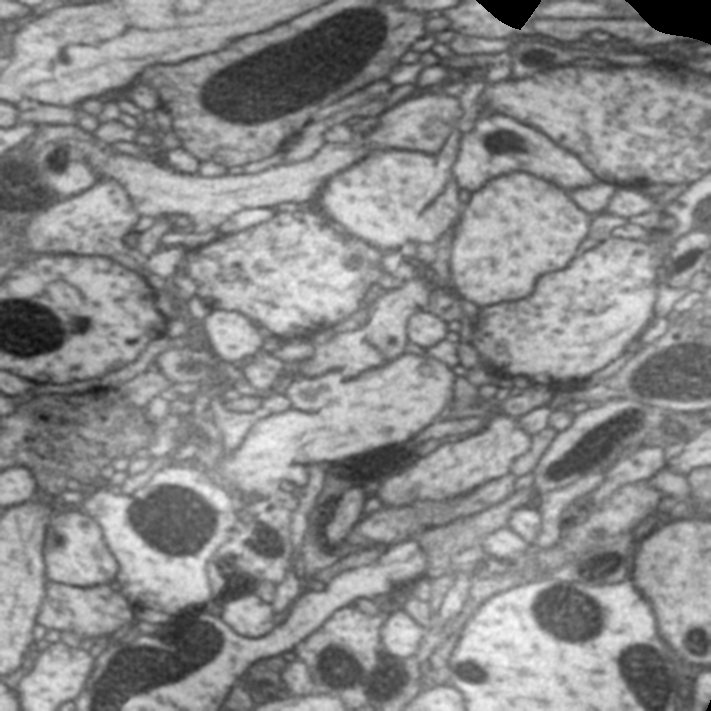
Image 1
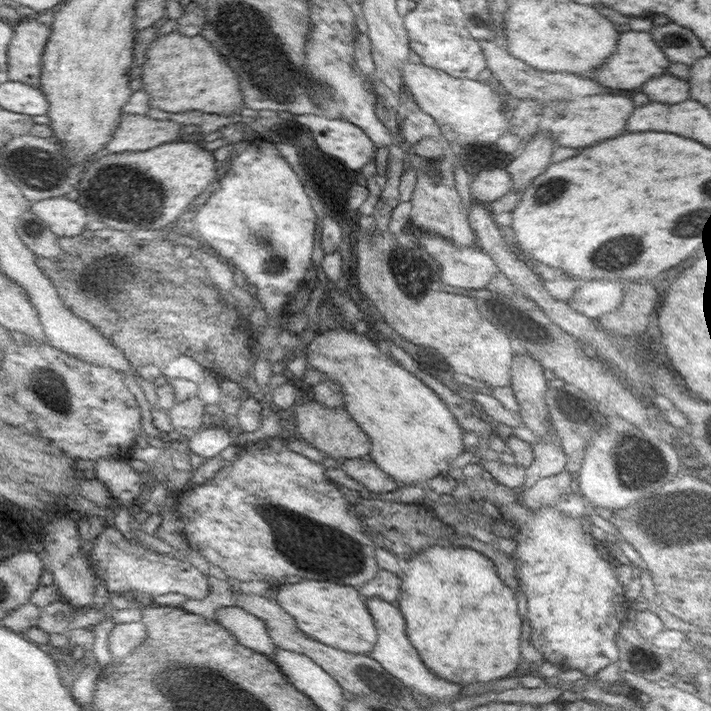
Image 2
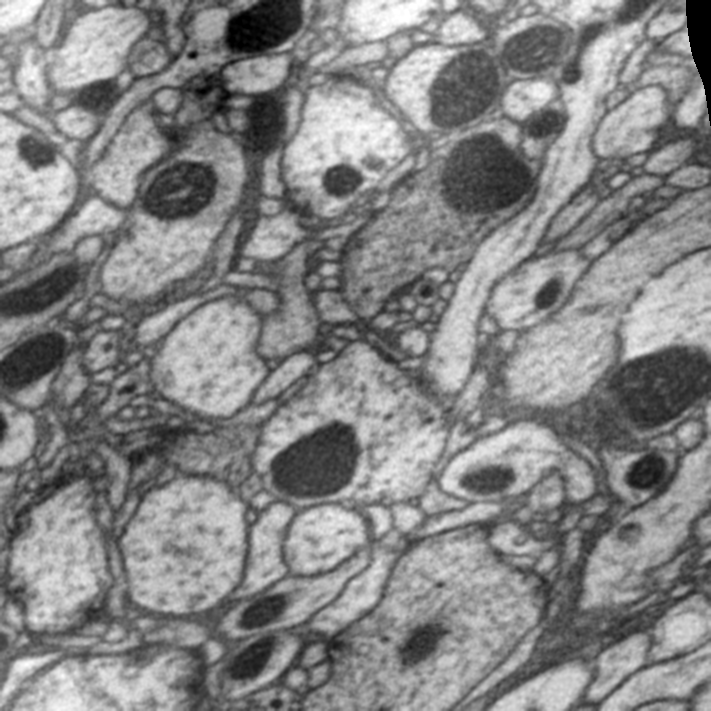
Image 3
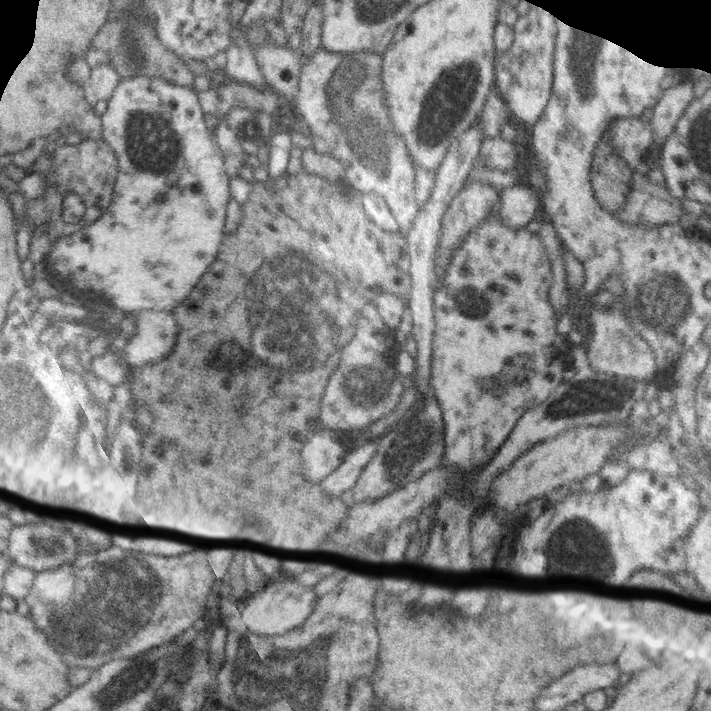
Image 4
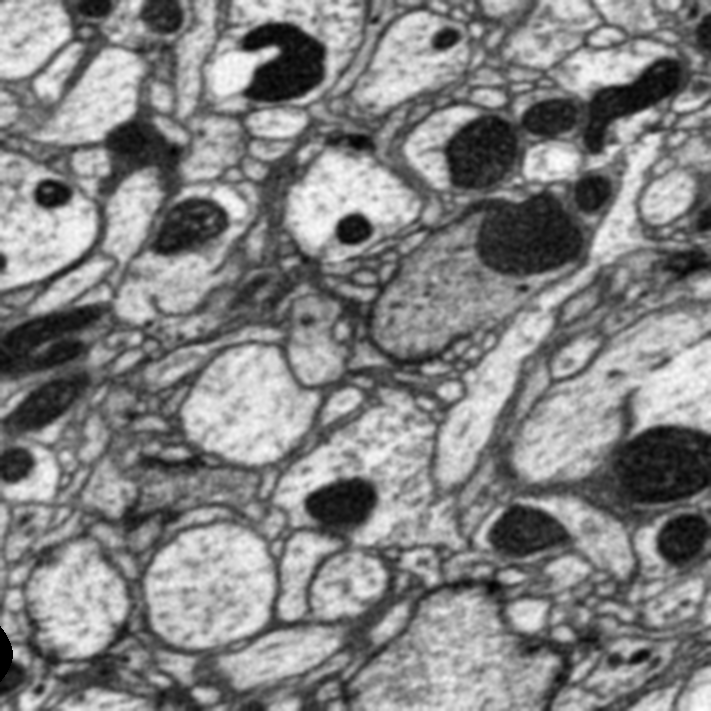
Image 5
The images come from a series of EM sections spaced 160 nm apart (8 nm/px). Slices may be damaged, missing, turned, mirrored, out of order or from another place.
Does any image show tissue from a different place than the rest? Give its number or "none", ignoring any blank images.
4

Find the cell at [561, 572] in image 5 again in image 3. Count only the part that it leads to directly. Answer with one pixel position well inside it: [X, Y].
[550, 494]

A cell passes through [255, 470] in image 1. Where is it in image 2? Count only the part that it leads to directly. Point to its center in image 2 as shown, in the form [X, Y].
[413, 432]

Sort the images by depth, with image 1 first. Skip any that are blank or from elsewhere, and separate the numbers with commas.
1, 2, 3, 5

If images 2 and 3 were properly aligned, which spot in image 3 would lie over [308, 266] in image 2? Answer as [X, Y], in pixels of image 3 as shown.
[306, 189]

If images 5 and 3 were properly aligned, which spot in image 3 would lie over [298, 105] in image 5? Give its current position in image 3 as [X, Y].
[274, 55]

